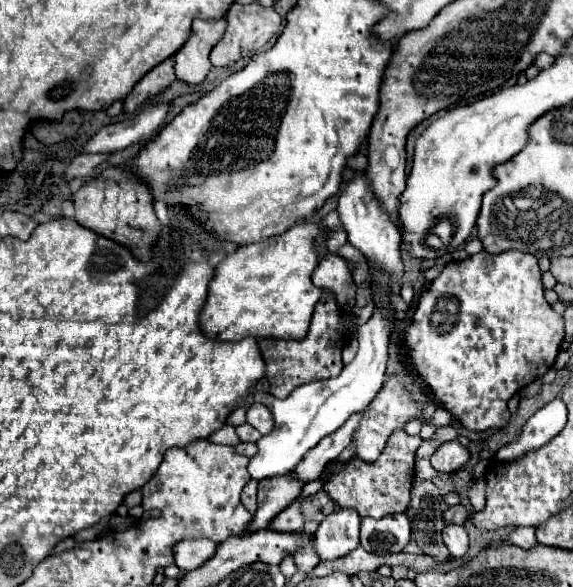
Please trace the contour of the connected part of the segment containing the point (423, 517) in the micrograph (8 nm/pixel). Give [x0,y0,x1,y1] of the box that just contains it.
[405,478,449,562]

